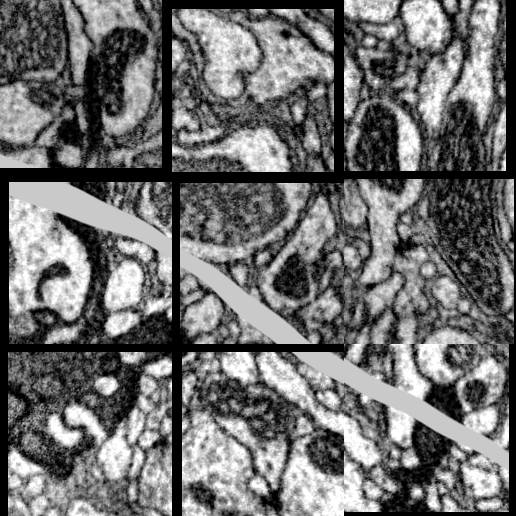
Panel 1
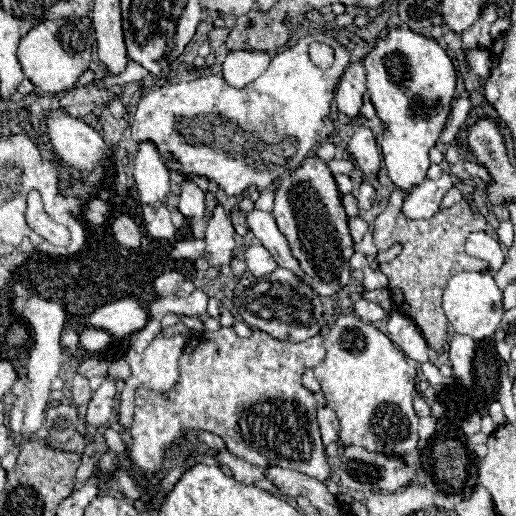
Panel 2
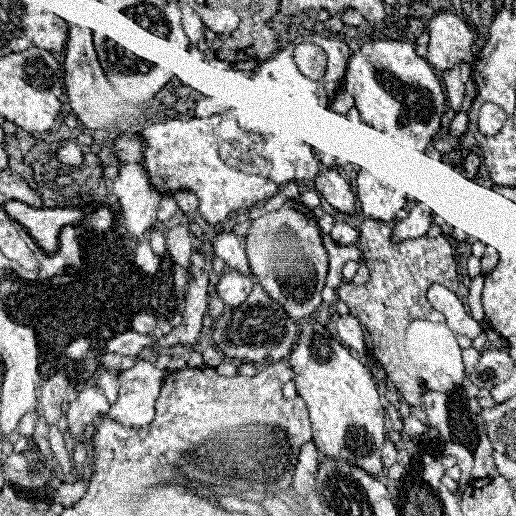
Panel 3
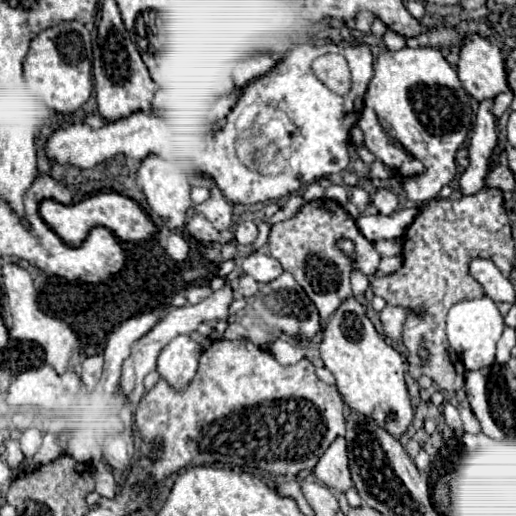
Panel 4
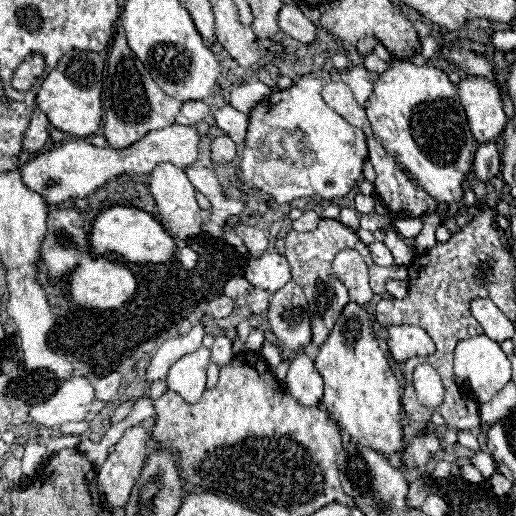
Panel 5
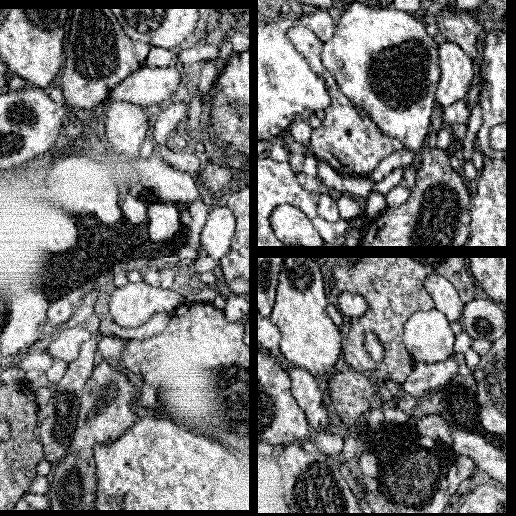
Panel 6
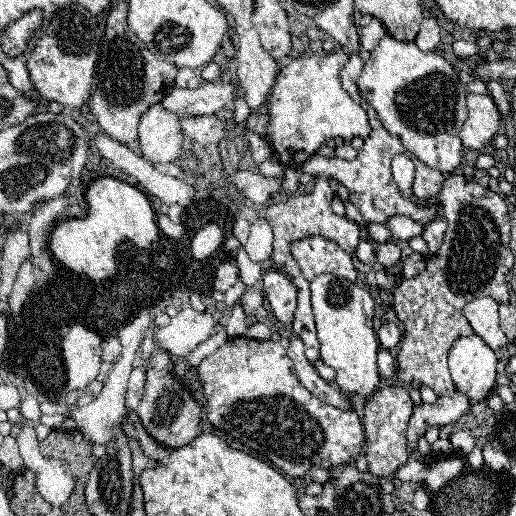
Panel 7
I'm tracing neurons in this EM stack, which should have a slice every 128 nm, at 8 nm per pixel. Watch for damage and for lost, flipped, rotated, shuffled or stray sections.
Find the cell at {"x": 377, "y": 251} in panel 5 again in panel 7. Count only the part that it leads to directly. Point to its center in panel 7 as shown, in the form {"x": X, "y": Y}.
{"x": 366, "y": 253}

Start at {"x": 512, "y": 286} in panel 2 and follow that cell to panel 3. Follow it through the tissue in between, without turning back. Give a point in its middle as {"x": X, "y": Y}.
{"x": 470, "y": 356}

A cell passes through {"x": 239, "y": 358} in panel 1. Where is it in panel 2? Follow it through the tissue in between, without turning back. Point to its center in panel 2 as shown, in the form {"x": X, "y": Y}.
{"x": 260, "y": 262}

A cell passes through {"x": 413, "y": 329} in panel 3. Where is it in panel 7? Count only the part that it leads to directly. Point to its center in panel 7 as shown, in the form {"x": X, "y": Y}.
{"x": 473, "y": 367}

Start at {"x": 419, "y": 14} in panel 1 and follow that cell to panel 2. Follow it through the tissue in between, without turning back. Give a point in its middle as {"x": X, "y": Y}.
{"x": 461, "y": 0}

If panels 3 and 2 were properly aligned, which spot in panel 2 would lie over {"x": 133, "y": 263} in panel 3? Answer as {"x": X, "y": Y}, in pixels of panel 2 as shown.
{"x": 154, "y": 225}

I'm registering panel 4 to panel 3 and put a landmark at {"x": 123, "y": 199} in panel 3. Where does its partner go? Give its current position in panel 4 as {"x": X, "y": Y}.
{"x": 146, "y": 201}

